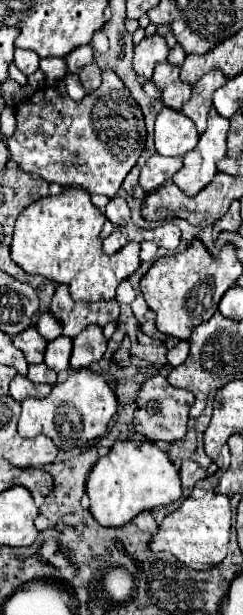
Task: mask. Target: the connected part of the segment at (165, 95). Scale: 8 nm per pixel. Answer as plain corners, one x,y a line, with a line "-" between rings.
168,62
156,66
156,72
152,76
152,82
156,84
156,88
160,90
160,102
166,106
166,108
172,108
172,110
182,110
182,104
188,102
190,98
190,92
192,92
192,86
180,82
180,76
178,76
178,66
172,66

